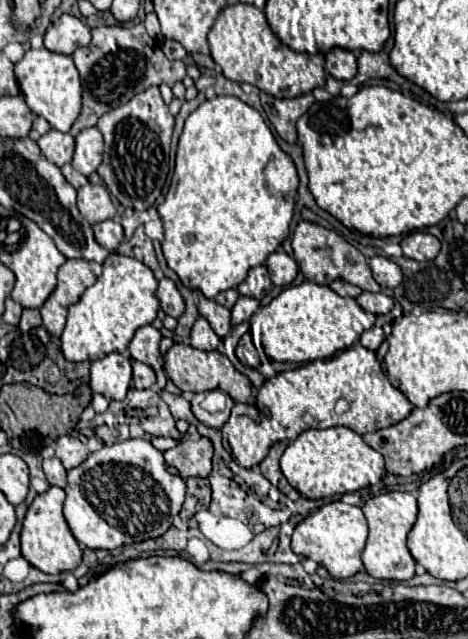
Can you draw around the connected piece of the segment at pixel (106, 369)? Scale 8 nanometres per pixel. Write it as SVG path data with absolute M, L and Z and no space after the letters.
M110 353L92 361L90 387L94 393L102 393L106 399L122 401L130 389L132 363L122 353Z

